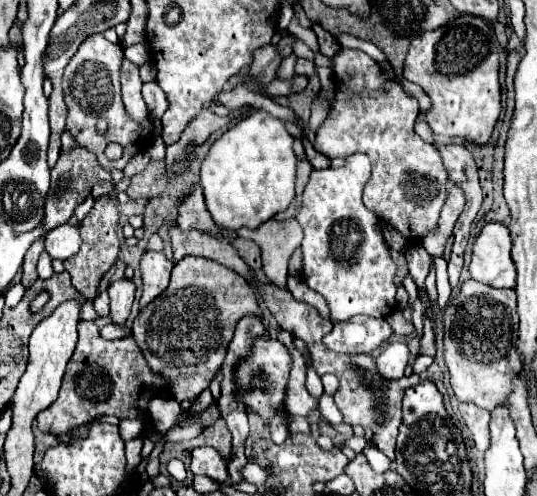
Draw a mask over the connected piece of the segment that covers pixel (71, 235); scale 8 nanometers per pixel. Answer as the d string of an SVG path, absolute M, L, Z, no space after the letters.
M63 223L55 229L51 229L45 235L45 251L53 259L61 259L61 261L75 255L75 251L79 251L79 229L77 229L77 225Z

